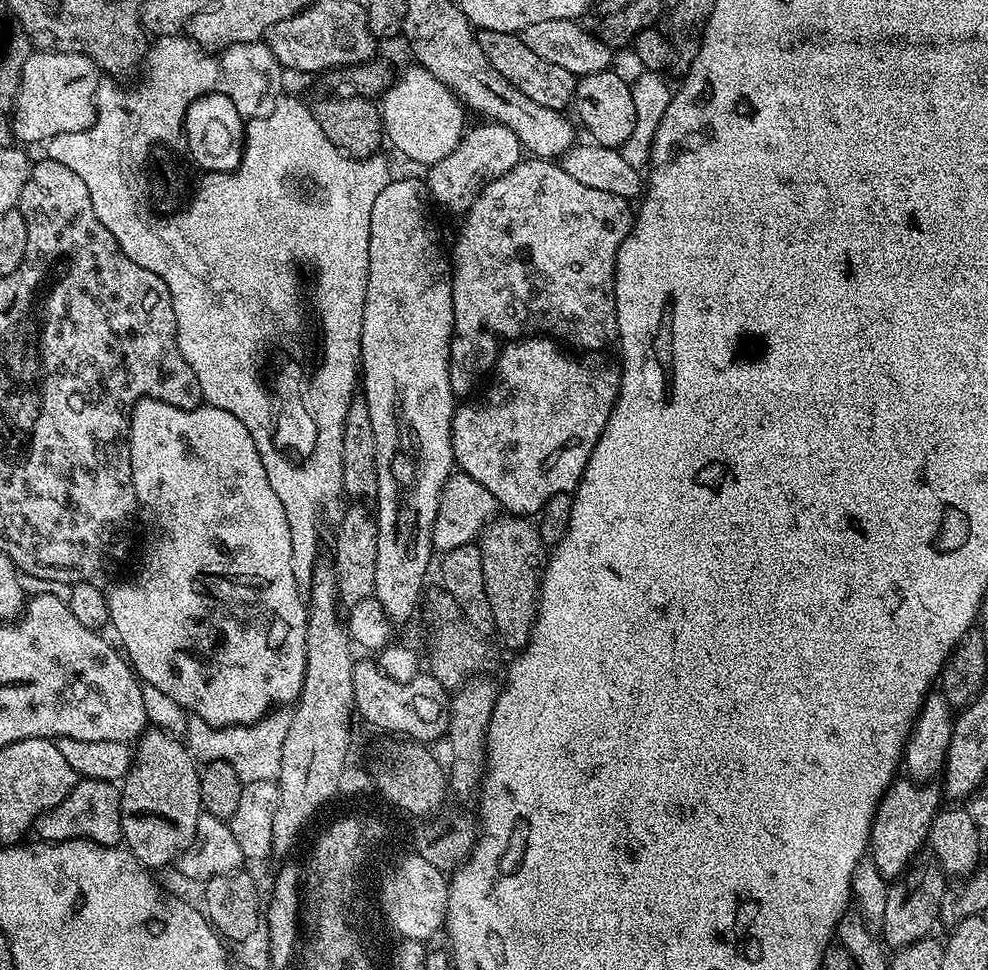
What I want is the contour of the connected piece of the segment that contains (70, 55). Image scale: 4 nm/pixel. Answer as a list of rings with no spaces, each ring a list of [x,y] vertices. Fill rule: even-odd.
[[[32,50],[24,56],[24,65],[20,71],[20,88],[16,91],[14,105],[16,109],[10,112],[12,135],[25,145],[53,140],[58,134],[81,132],[88,128],[96,119],[96,76],[98,69],[95,61],[79,52],[54,52],[51,50]]]

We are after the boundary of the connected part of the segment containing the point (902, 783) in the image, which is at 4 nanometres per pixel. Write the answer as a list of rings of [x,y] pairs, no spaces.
[[[897,778],[884,791],[876,808],[870,837],[870,859],[888,882],[903,877],[905,868],[917,859],[920,847],[925,847],[932,817],[942,804],[942,792],[932,782],[917,782],[911,778]]]

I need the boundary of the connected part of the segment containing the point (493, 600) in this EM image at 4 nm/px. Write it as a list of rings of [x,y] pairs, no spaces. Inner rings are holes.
[[[500,514],[478,537],[478,547],[482,554],[482,582],[486,582],[486,598],[490,602],[490,614],[494,614],[494,632],[504,639],[508,648],[522,650],[532,636],[536,624],[536,610],[540,598],[540,577],[546,563],[546,546],[539,537],[537,525],[531,519],[515,514]]]

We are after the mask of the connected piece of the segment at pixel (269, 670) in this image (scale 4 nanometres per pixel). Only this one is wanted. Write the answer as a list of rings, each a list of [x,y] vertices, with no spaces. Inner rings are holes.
[[[141,396],[132,407],[126,439],[128,467],[132,488],[136,491],[136,503],[139,511],[144,511],[144,520],[152,524],[152,529],[148,532],[144,565],[141,566],[136,580],[114,585],[107,597],[112,615],[111,627],[116,627],[116,632],[124,643],[123,651],[137,677],[144,684],[158,686],[162,694],[170,694],[170,698],[174,698],[174,702],[178,702],[181,708],[200,716],[207,724],[215,724],[218,728],[255,724],[272,712],[274,706],[283,705],[280,704],[283,700],[299,700],[301,692],[304,691],[306,666],[306,638],[301,634],[301,628],[308,625],[308,609],[290,566],[290,526],[286,522],[286,510],[282,510],[278,494],[270,490],[270,478],[266,478],[266,470],[262,470],[262,458],[254,446],[254,438],[250,438],[250,430],[246,430],[246,426],[242,426],[242,422],[234,418],[234,414],[221,408],[179,408],[165,400],[155,400],[153,396]]]

